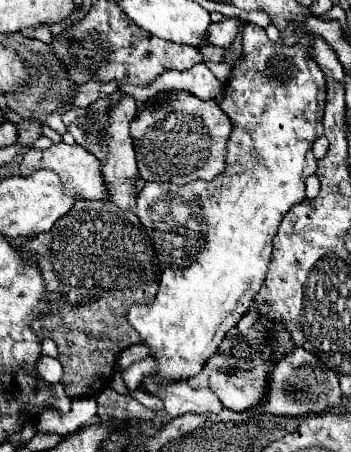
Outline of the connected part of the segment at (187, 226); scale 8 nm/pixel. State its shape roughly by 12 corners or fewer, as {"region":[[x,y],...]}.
{"region":[[243,28],[227,168],[145,182],[159,292],[129,324],[163,384],[253,306],[315,174],[311,36]]}

